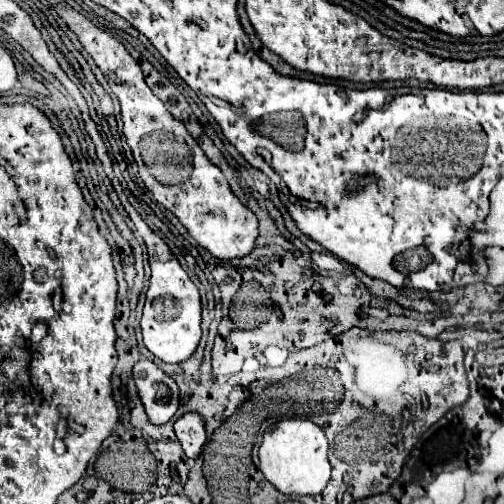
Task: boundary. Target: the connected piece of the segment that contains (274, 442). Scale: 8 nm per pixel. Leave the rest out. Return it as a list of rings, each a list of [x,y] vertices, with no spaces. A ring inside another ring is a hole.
[[[284,418],[264,432],[262,446],[258,450],[260,470],[266,476],[266,480],[282,494],[314,496],[320,494],[330,480],[330,462],[326,450],[328,440],[320,426],[316,426],[310,420]]]

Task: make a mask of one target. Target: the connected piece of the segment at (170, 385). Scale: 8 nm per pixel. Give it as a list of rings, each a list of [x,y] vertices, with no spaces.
[[[138,360],[132,376],[148,420],[156,426],[166,424],[180,406],[175,381],[150,360]]]

